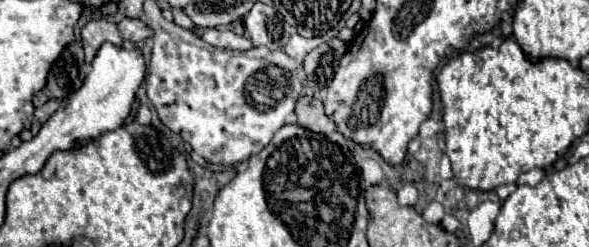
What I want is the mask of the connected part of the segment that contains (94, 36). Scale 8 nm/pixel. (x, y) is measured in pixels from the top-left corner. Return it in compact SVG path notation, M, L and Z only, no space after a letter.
M106 19L90 21L82 29L82 47L86 53L86 63L94 61L94 53L98 53L98 45L102 45L102 41L110 41L112 45L124 45L124 39L116 23L106 21Z

